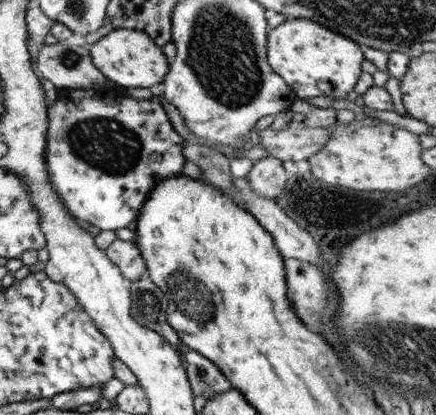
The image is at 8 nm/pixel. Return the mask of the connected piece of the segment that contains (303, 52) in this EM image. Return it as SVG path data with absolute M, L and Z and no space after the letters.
M290 19L268 33L266 58L273 73L280 76L298 99L333 97L342 99L353 91L364 61L363 48L350 39L338 37L318 23Z

